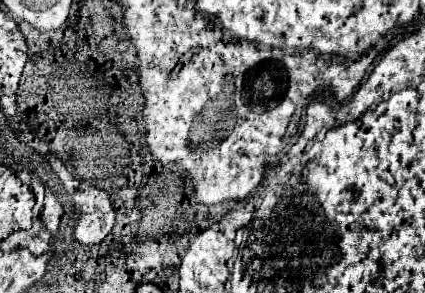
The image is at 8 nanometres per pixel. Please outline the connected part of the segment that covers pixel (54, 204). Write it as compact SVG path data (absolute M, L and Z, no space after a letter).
M46 188L44 201L44 215L40 216L40 221L45 225L48 231L56 233L60 225L60 220L64 210L60 202L56 199L50 188Z

